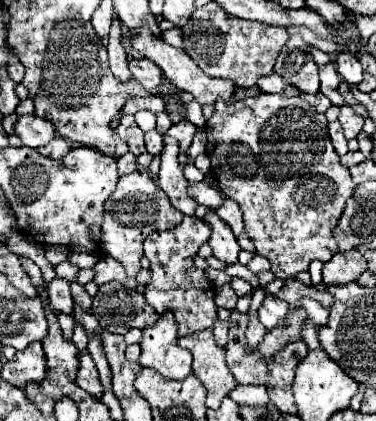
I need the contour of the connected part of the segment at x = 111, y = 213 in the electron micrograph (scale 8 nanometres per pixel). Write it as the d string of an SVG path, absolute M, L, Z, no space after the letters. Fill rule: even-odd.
M134 171L130 175L124 175L118 179L118 185L114 193L108 197L104 205L104 221L102 221L102 249L118 259L128 277L136 277L142 259L142 241L152 233L160 229L172 229L182 221L182 213L178 213L166 193L158 189L158 185L150 179L150 173L146 171Z

